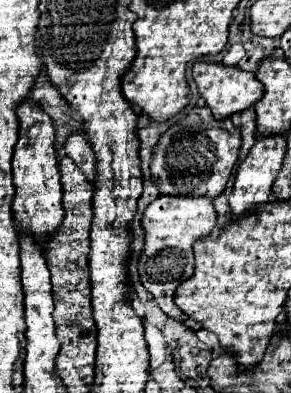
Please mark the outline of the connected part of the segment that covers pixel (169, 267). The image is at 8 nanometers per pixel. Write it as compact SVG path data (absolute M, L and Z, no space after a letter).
M159 197L155 199L141 219L145 231L145 247L139 255L139 279L141 285L153 295L155 303L163 309L165 315L185 321L183 311L173 303L175 289L187 281L195 271L193 261L193 243L201 237L209 237L217 223L217 213L211 199L203 197Z

